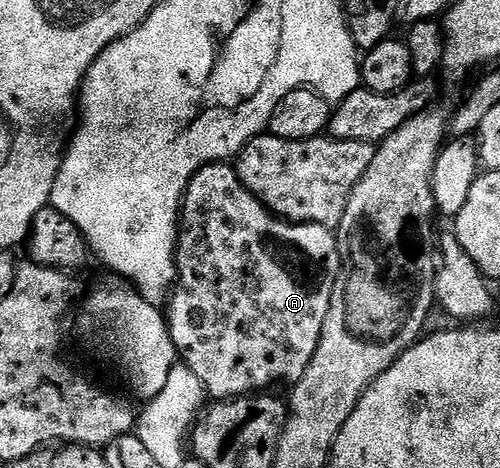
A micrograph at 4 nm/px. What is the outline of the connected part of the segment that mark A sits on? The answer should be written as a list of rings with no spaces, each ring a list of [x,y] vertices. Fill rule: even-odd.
[[[221,162],[202,166],[194,174],[192,181],[184,192],[180,205],[180,222],[176,237],[176,283],[166,304],[168,333],[174,342],[179,359],[198,374],[198,382],[202,382],[205,393],[217,401],[234,400],[238,396],[250,396],[261,390],[268,390],[271,384],[284,383],[291,386],[298,383],[302,374],[306,374],[306,366],[310,366],[310,358],[314,358],[314,350],[318,350],[318,342],[322,338],[322,326],[326,322],[326,314],[330,310],[330,298],[334,294],[334,286],[340,278],[342,265],[340,251],[336,241],[336,233],[321,224],[294,224],[290,220],[282,220],[275,216],[267,206],[259,200],[238,178],[235,167],[231,163]]]

